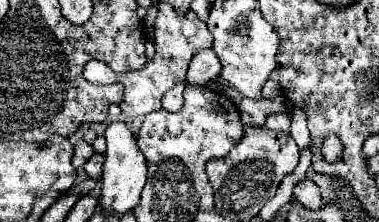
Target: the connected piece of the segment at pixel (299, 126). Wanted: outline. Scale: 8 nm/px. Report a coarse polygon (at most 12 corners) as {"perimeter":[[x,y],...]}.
{"perimeter":[[291,114],[291,136],[301,150],[309,148],[307,116]]}

